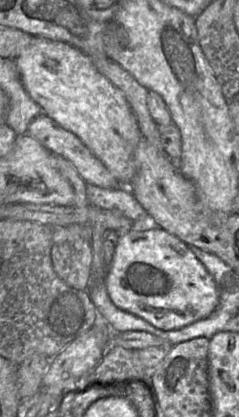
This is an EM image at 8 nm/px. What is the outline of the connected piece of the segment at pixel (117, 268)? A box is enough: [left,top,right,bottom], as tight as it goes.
[105,226,219,331]

